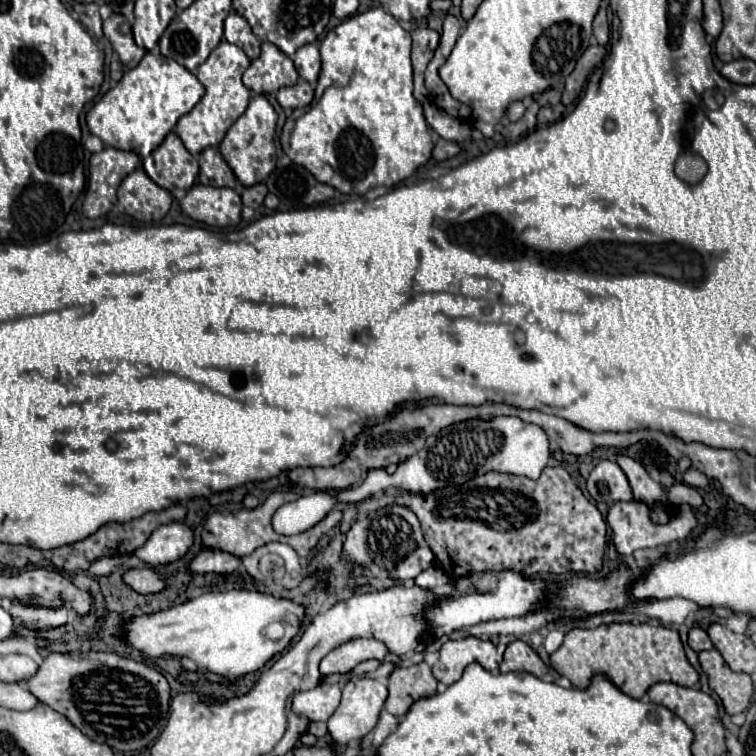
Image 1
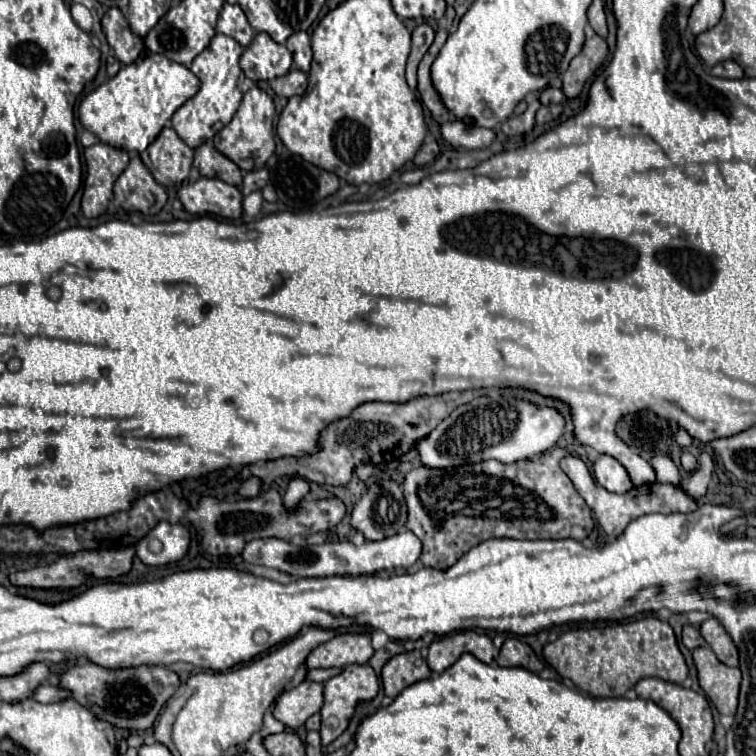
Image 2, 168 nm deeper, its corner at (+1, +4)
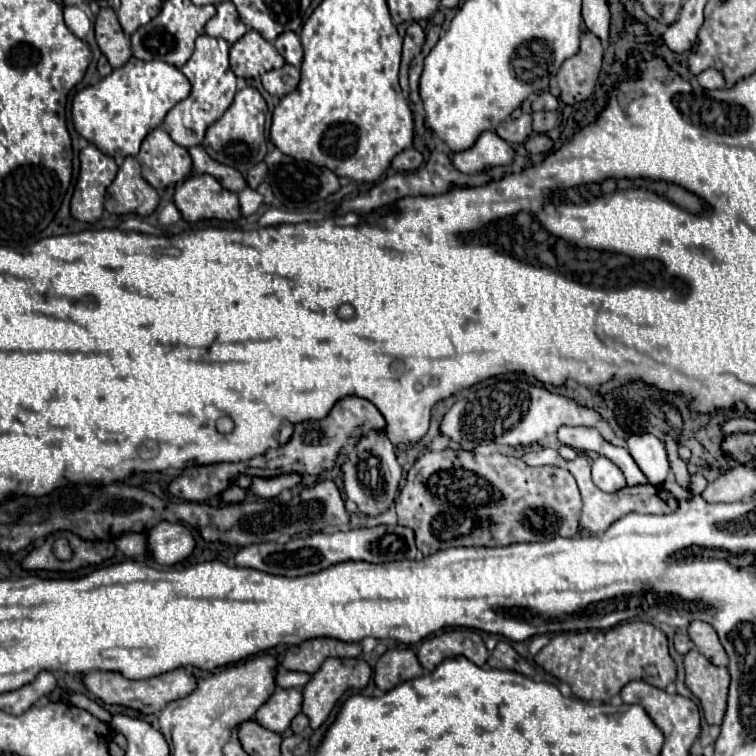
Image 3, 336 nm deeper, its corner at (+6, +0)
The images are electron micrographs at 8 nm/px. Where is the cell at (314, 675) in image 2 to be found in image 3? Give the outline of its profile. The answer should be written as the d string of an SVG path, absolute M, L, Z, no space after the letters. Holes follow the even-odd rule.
M277 672L275 686L279 688L303 688L309 682L309 674L305 672Z

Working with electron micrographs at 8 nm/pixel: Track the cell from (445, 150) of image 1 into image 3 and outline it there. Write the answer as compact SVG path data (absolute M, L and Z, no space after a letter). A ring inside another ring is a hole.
M409 148L393 158L391 168L397 172L411 172L411 170L417 170L421 166L421 162L423 162L423 156L415 148Z

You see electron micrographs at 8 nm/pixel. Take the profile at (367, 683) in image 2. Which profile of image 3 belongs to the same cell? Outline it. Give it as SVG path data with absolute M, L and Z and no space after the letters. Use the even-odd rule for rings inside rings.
M327 658L321 664L321 668L311 676L311 680L303 686L301 712L311 720L311 728L315 730L323 724L323 720L333 710L335 702L339 700L339 696L345 694L347 688L363 688L367 686L369 678L371 678L371 668L363 658L359 658L359 680L357 680L357 658Z

